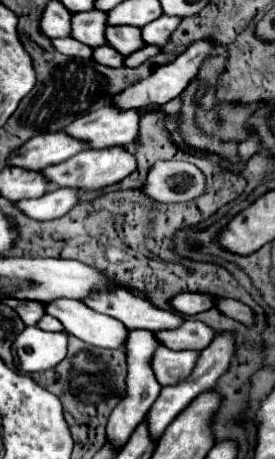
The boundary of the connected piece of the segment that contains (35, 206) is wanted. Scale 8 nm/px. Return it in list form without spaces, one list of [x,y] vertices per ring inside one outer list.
[[[54,188],[40,198],[22,200],[16,206],[34,220],[56,220],[66,216],[66,212],[78,206],[78,202],[80,202],[78,188]]]

